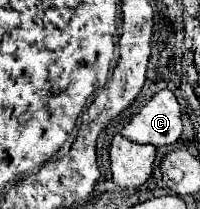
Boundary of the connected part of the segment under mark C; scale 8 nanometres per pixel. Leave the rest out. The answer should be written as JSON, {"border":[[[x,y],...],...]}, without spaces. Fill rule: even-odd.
{"border":[[[165,89],[155,93],[119,133],[133,143],[169,147],[177,143],[181,131],[183,131],[181,107],[173,91]]]}

